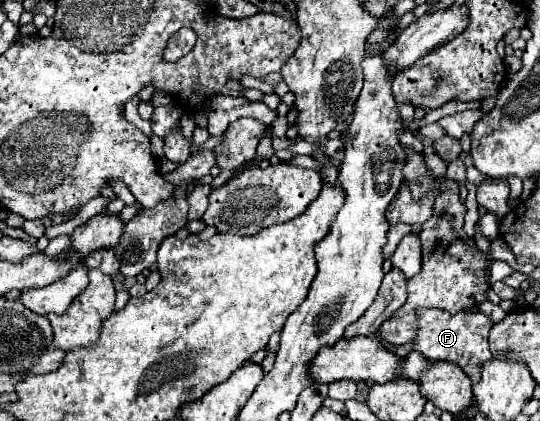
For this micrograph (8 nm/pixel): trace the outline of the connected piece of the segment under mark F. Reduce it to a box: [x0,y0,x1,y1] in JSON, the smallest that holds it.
[416,309,492,383]

